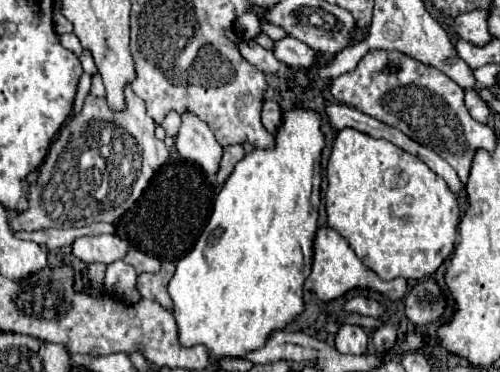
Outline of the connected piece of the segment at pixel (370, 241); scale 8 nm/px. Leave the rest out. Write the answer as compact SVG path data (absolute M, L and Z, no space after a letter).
M343 128L335 138L327 164L325 210L327 226L337 230L353 248L357 258L381 280L403 276L411 282L417 282L431 276L453 252L461 220L459 200L453 196L439 174L435 174L425 162L401 150L393 142L371 138L355 128Z

